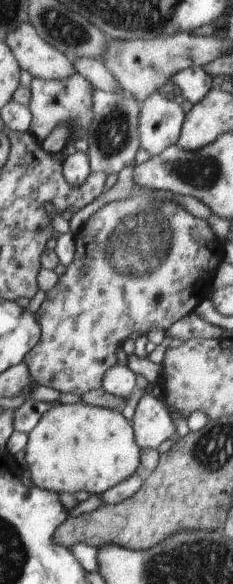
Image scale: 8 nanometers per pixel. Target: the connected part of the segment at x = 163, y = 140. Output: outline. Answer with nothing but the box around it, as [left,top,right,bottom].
[139,93,185,155]

